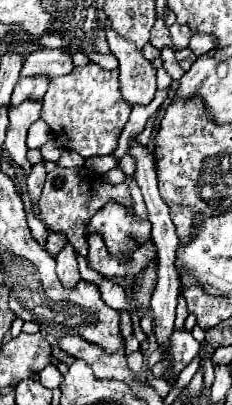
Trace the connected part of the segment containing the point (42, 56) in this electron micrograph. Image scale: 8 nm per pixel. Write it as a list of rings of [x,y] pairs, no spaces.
[[[39,48],[37,52],[31,52],[23,64],[21,76],[65,76],[75,68],[73,64],[73,56],[59,48],[59,50],[51,50],[51,48]]]

